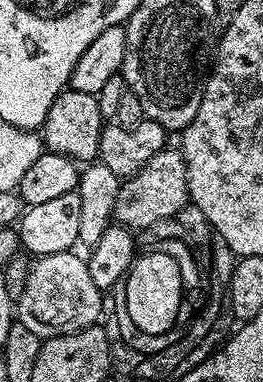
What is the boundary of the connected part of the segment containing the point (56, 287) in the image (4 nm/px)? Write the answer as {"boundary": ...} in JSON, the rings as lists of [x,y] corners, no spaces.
{"boundary":[[[69,250],[64,253],[37,256],[30,264],[24,293],[20,293],[20,297],[16,300],[17,322],[23,323],[31,333],[36,333],[44,341],[57,335],[66,335],[69,331],[95,326],[102,318],[103,292],[96,289],[92,277],[89,276],[86,259],[74,254],[73,250]]]}

